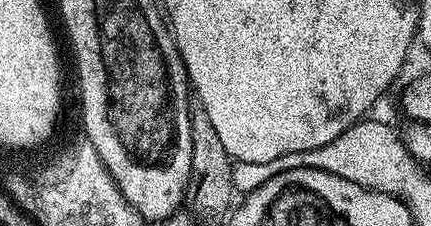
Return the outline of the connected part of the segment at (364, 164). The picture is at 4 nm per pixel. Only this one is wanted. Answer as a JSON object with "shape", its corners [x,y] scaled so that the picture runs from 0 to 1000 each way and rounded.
{"shape":[[[845,522],[810,571],[800,571],[800,588],[763,624],[763,642],[745,642],[724,668],[703,668],[696,686],[654,686],[622,721],[545,721],[536,743],[536,779],[548,850],[571,854],[596,836],[638,774],[682,739],[742,739],[747,757],[761,757],[782,783],[800,783],[800,801],[833,810],[861,845],[889,845],[898,863],[919,858],[921,832],[912,796],[898,792],[898,757],[921,752],[926,721],[951,726],[954,673],[935,642],[916,650],[916,615],[907,602],[905,571],[879,562],[877,535],[861,522]]]}

